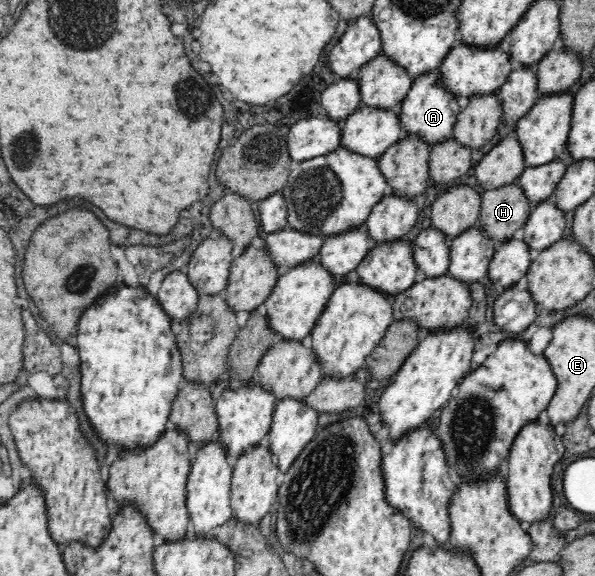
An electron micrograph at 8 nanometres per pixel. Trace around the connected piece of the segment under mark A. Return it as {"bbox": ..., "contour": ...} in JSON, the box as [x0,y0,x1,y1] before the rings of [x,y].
{"bbox":[398,70,463,147],"contour":[[[439,70],[425,73],[413,79],[412,88],[401,103],[398,113],[400,126],[406,131],[406,135],[412,138],[420,138],[432,147],[446,141],[453,135],[453,129],[457,122],[457,115],[461,112],[463,105],[456,96],[448,94],[442,88]]]}

